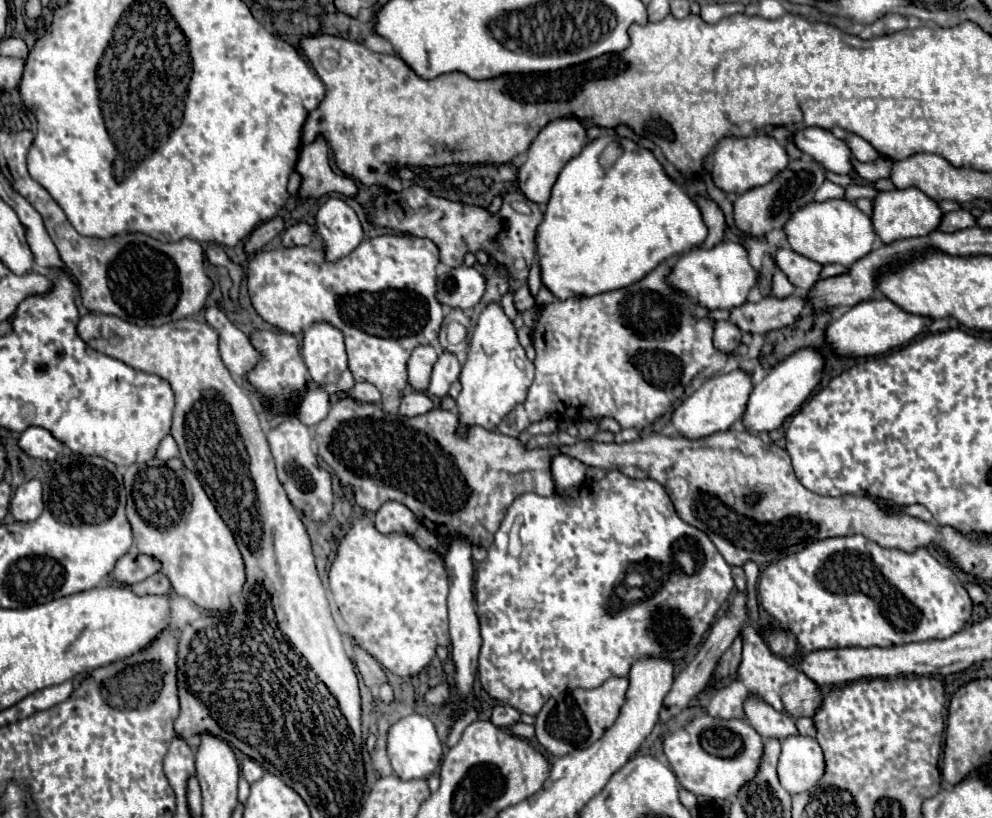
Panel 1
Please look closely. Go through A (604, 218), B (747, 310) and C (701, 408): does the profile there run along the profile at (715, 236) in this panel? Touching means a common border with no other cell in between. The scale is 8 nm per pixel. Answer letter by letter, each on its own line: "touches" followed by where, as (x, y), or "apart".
A: touches (703, 221)
B: apart
C: apart

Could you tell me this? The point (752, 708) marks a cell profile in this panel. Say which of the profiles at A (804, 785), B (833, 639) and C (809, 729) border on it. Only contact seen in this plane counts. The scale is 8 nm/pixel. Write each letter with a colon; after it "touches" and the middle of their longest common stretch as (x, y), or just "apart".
A: touches (789, 735)
B: apart
C: touches (796, 726)

